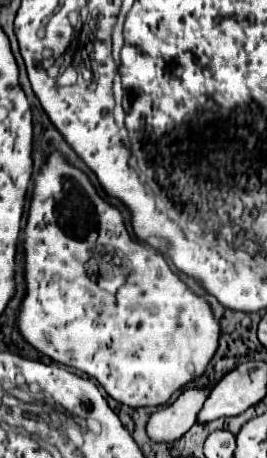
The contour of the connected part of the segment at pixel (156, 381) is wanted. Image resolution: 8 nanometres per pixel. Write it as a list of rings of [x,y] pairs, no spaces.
[[[60,152],[48,158],[36,178],[24,246],[26,298],[18,328],[36,350],[96,378],[114,400],[132,408],[168,402],[176,390],[206,370],[220,336],[208,302],[184,286],[160,252],[128,234],[118,210],[104,202],[88,176],[70,166]]]

